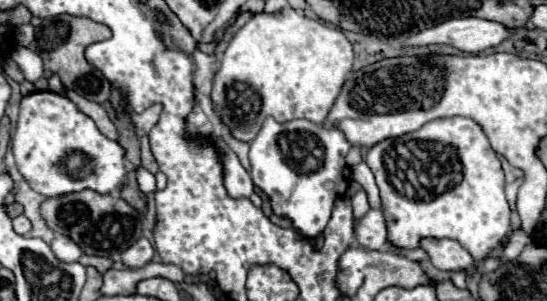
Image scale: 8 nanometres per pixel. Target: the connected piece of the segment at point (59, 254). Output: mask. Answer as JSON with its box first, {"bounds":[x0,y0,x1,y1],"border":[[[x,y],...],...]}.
{"bounds":[51,235,83,263],"border":[[[57,235],[53,241],[51,241],[51,251],[55,253],[55,257],[59,261],[65,261],[65,263],[71,263],[71,261],[77,261],[83,251],[79,249],[77,243],[73,243],[67,235]]]}

